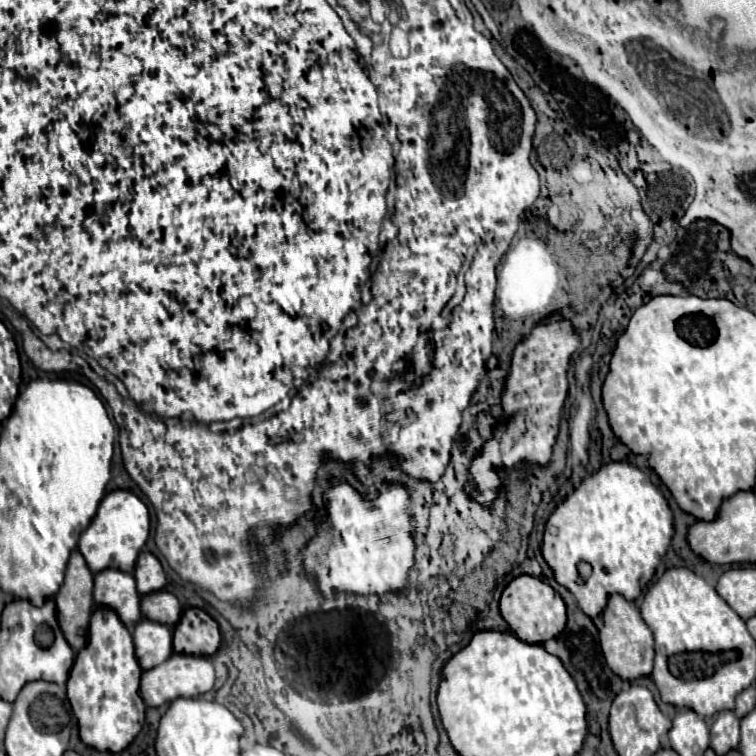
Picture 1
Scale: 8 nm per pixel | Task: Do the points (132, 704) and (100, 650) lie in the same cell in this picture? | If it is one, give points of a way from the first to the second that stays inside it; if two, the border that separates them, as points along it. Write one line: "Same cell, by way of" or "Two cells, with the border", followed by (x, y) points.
Same cell, by way of (103, 674)

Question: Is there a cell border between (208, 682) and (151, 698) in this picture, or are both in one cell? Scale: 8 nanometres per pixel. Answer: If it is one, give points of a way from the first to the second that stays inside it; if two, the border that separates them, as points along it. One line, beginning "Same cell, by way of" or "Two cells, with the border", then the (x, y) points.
Same cell, by way of (154, 676)

